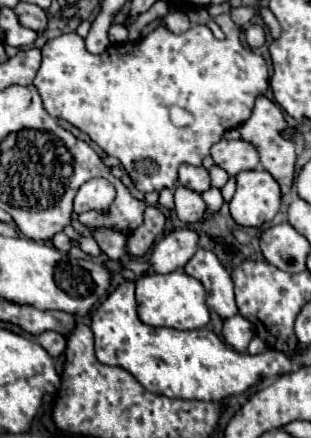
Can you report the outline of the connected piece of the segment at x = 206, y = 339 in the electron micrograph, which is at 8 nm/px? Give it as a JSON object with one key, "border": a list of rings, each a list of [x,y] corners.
{"border":[[[121,283],[91,315],[91,329],[95,335],[95,355],[105,365],[127,369],[137,381],[155,395],[171,399],[199,399],[221,401],[229,395],[243,393],[259,381],[259,377],[291,371],[291,359],[281,351],[269,349],[261,355],[237,353],[229,349],[213,331],[175,331],[147,327],[137,317],[135,283]]]}

